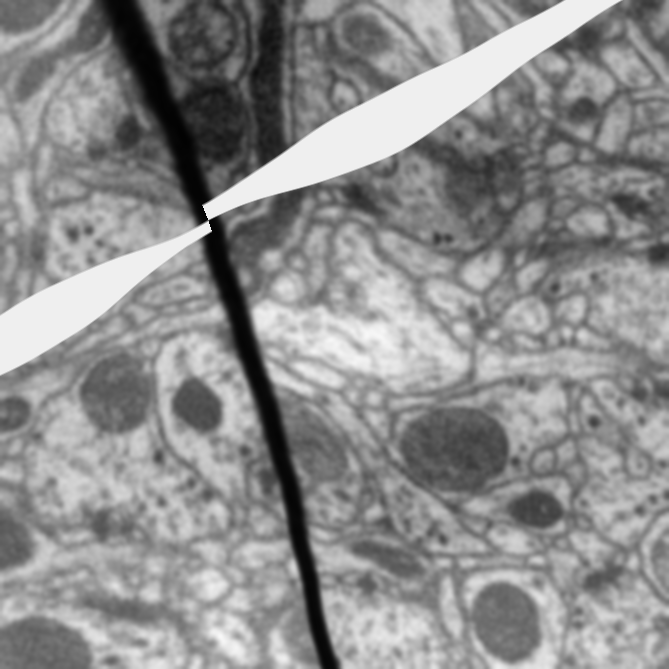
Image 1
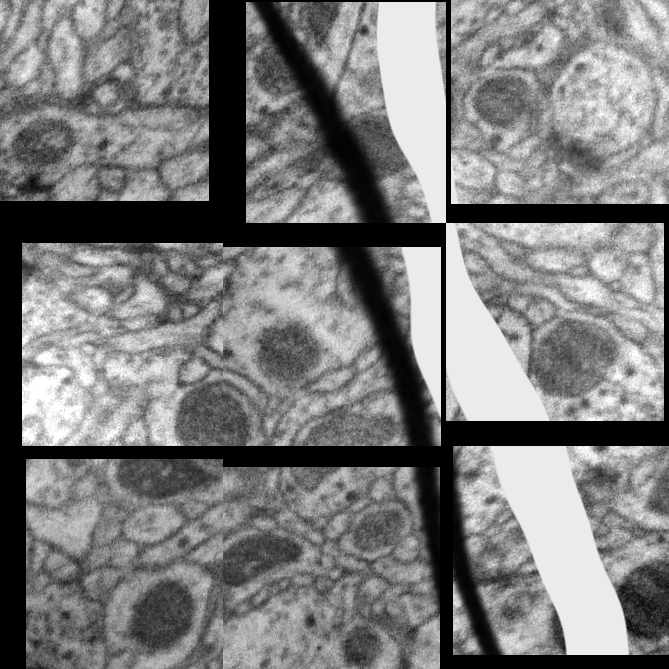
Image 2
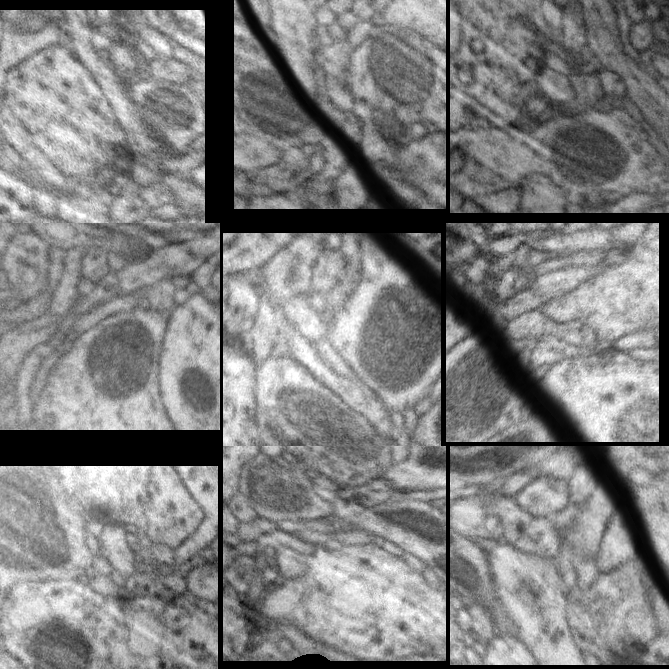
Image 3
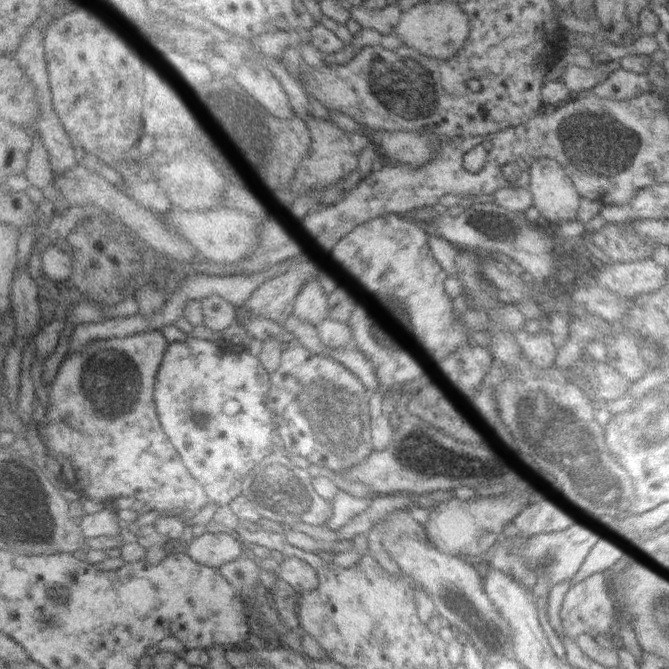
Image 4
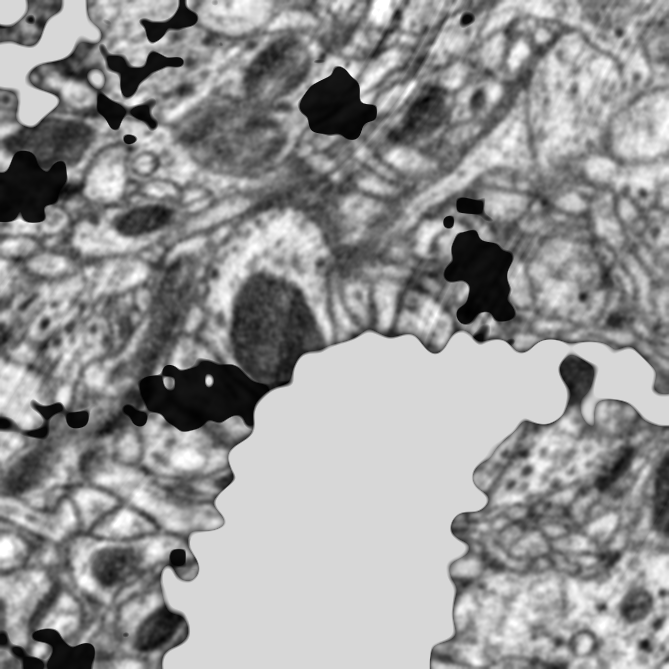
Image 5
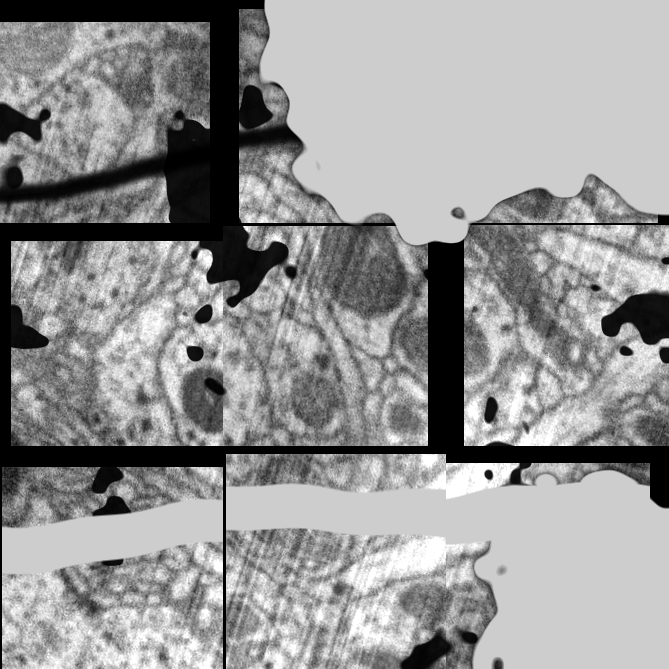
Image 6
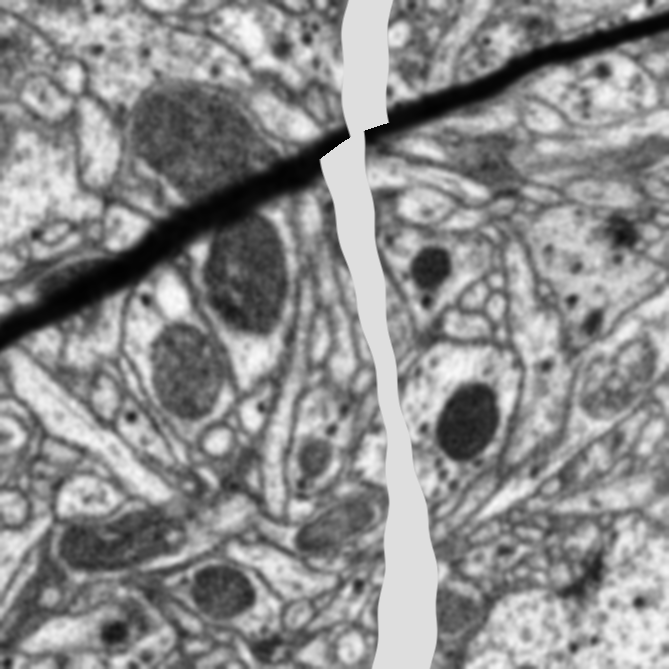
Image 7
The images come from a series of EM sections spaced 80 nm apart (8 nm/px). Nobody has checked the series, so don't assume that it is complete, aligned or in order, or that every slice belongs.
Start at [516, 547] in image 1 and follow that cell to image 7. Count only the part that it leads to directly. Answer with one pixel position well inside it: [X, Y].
[90, 495]

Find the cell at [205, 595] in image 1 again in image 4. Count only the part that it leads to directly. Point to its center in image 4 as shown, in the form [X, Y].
[215, 550]

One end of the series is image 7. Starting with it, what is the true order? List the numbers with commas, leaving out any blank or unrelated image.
7, 6, 5, 4, 3, 2, 1

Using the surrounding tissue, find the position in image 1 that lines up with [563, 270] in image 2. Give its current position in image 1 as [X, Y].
[136, 300]

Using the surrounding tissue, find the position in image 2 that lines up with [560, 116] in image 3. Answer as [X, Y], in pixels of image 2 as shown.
[73, 99]

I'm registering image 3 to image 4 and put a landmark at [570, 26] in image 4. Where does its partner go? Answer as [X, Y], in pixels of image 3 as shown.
[562, 37]

